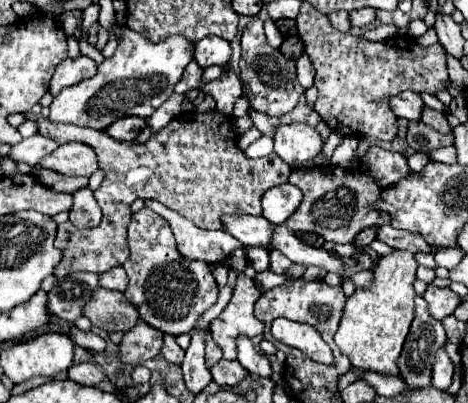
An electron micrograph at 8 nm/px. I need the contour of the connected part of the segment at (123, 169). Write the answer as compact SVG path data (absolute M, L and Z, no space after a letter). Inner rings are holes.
M195 61L187 65L185 75L177 83L171 99L165 101L163 107L159 107L147 119L151 135L155 137L143 143L141 151L139 145L115 141L103 131L85 129L77 125L59 125L43 115L35 115L31 111L25 113L27 119L35 119L39 123L41 135L59 141L59 145L69 141L81 141L91 145L99 157L99 167L105 171L105 181L95 191L95 199L103 209L103 219L93 229L75 229L75 225L69 221L59 225L55 247L59 245L59 249L63 251L63 259L53 273L55 277L65 277L77 271L105 273L117 265L123 265L129 257L125 227L131 219L131 203L137 197L157 199L165 207L191 219L201 229L223 229L223 215L261 215L263 193L289 179L291 167L283 159L279 159L277 153L249 159L245 151L239 149L239 133L235 133L233 115L225 115L221 111L181 113L181 103L189 89L199 87L211 93L219 87L215 85L215 81L203 83L201 73L203 69L195 65Z

